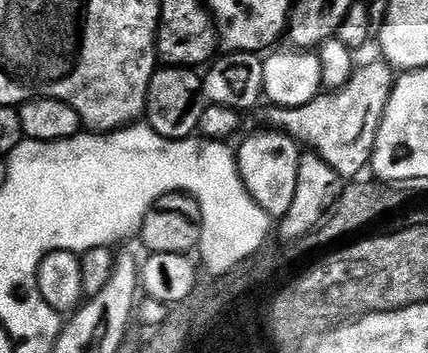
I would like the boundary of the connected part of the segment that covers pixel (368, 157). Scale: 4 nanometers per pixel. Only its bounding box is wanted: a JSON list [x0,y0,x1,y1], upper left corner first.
[266,61,396,179]

